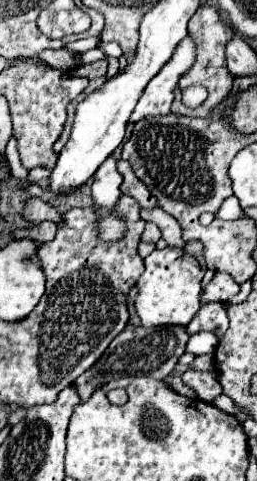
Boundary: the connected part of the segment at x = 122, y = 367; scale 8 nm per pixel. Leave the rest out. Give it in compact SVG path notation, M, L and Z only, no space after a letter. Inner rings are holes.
M131 323L111 341L111 345L107 347L107 353L103 353L103 357L91 367L87 369L87 373L79 375L73 385L79 389L79 397L81 401L91 397L91 393L95 389L99 389L101 385L119 379L119 377L135 377L135 375L143 375L143 377L153 377L153 379L165 379L173 367L177 365L177 359L185 353L185 343L189 339L189 333L185 327L181 325L157 325L157 327L133 327Z

